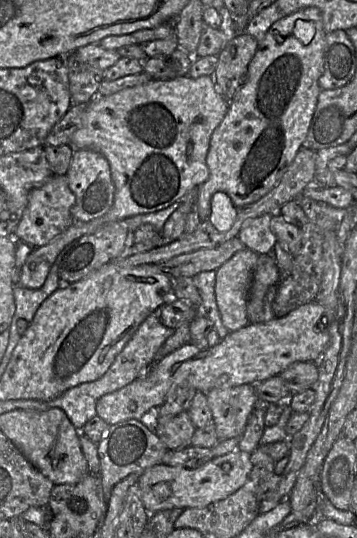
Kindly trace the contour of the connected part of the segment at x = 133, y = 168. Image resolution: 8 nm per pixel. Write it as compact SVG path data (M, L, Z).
M212 76L173 80L152 79L149 82L123 89L109 96L98 96L87 103L80 126L70 139L72 150L88 149L100 153L108 161L115 186L114 202L101 217L89 222L73 222L61 234L41 247L35 247L21 267L19 286L39 289L44 284L50 267L68 244L84 235L95 233L102 226L126 218L165 209L177 202L209 177L206 163L213 131L220 125L229 109L229 101L219 92Z

